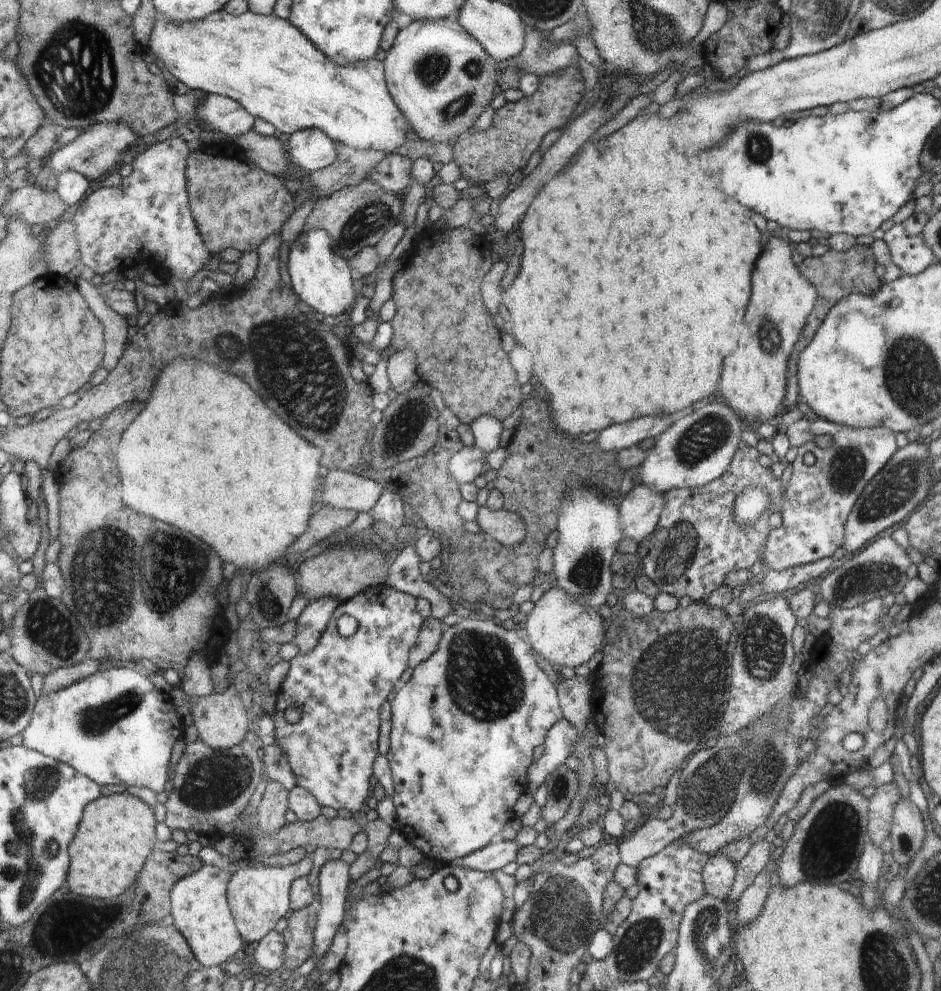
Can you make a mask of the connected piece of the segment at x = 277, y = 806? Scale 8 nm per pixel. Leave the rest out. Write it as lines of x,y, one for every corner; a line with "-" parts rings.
269,781
262,796
262,802
257,808
256,819
260,824
260,830
264,830
268,836
276,834
287,823
285,815
288,809
286,788
280,782

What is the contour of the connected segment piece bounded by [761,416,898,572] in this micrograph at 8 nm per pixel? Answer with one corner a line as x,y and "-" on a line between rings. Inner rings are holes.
815,416
814,418
811,418
810,430
814,436
819,434
829,434
832,436
832,444
830,444
827,448
820,448
814,441
808,441
806,444
798,447
798,455
793,463
789,465
786,474
785,501
781,507
776,507
777,510
781,510
782,524
780,524
778,528
772,529
769,532
765,550
762,554
761,562
767,567
767,570
772,569
776,572
786,571
787,568
803,567
805,564
812,564
817,560
823,559
824,557
831,557
834,552
840,548
840,546
843,546
845,539
844,525
846,524
850,511
853,509
856,499
860,496
860,493
864,490
864,487
870,482
870,480
872,480
872,477
876,476
876,473
888,462
888,459
896,452
896,450
898,450
894,432
886,427
852,428
846,425
826,421
-
808,452
812,452
812,454
816,457
814,464
806,465
804,463
804,454
808,454

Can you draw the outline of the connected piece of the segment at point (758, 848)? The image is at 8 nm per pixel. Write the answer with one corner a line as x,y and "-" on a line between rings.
765,839
756,842
756,846
751,848
750,854
743,860
736,863
736,873
730,894
727,900
732,904
740,899
740,896
754,884
754,880
760,876
760,872
769,866
773,847
769,846

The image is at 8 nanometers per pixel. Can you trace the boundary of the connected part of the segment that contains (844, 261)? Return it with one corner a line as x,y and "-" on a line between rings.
854,245
846,251
837,251
829,248
821,257
810,255
798,268
800,274
805,276
817,290
815,307
808,315
802,334
798,342
792,349
787,368
787,387
784,400
782,401
783,411
794,409
801,400
799,396
799,386
797,379
797,362
799,354
812,342
818,327
822,324
826,313
845,296
850,293
862,293
865,295
874,294
880,287
882,280
874,273
877,262
873,257
873,252
868,245

